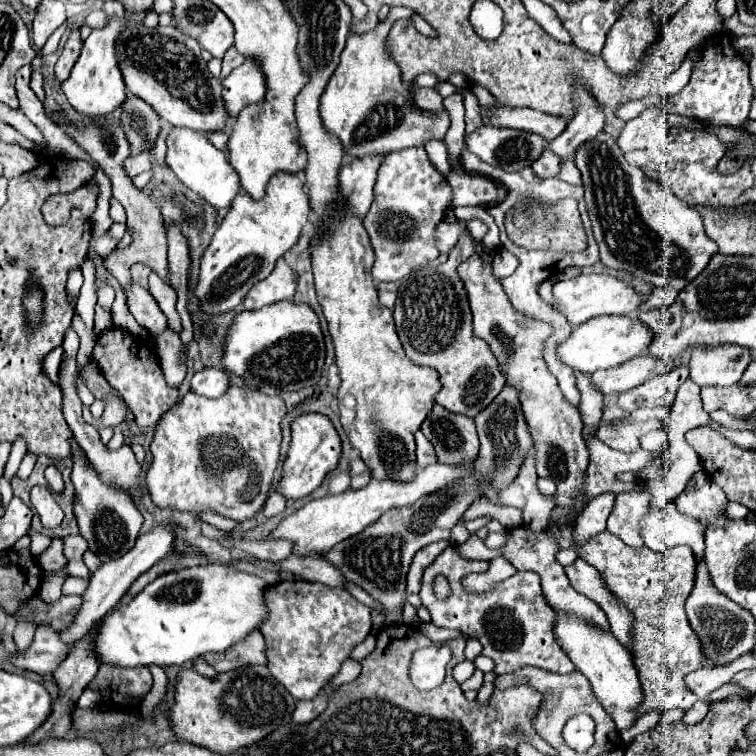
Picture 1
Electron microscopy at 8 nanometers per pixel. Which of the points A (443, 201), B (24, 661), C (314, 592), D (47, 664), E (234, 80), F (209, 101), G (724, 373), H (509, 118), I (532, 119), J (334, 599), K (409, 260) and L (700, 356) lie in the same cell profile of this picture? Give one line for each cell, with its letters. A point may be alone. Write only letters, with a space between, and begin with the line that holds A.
A K
B D
C J
E
F
G L
H I

